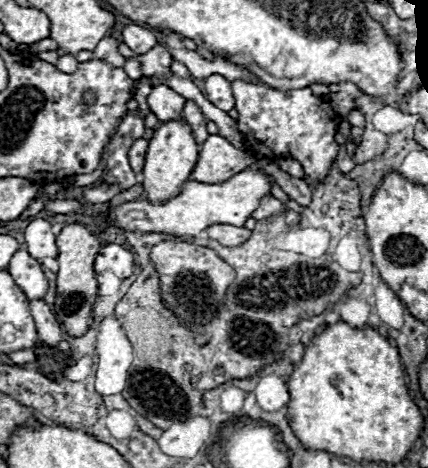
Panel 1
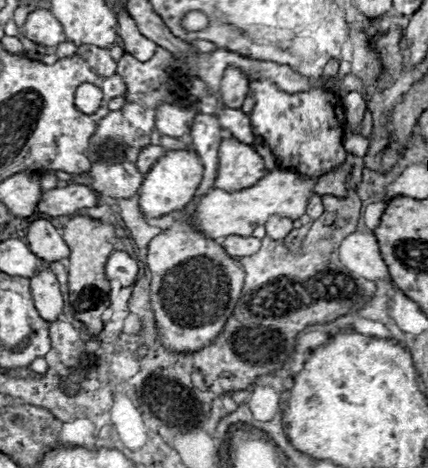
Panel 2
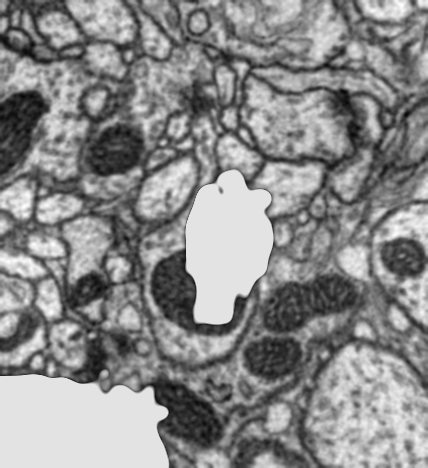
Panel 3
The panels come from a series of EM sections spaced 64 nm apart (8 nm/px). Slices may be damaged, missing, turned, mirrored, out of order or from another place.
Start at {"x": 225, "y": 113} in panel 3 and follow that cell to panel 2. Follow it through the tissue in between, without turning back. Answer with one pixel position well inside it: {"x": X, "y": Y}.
{"x": 239, "y": 122}

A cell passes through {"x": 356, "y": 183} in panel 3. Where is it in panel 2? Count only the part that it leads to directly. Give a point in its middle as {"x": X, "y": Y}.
{"x": 336, "y": 182}

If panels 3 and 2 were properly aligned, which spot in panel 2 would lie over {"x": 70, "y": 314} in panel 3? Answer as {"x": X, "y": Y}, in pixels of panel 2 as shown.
{"x": 76, "y": 318}

